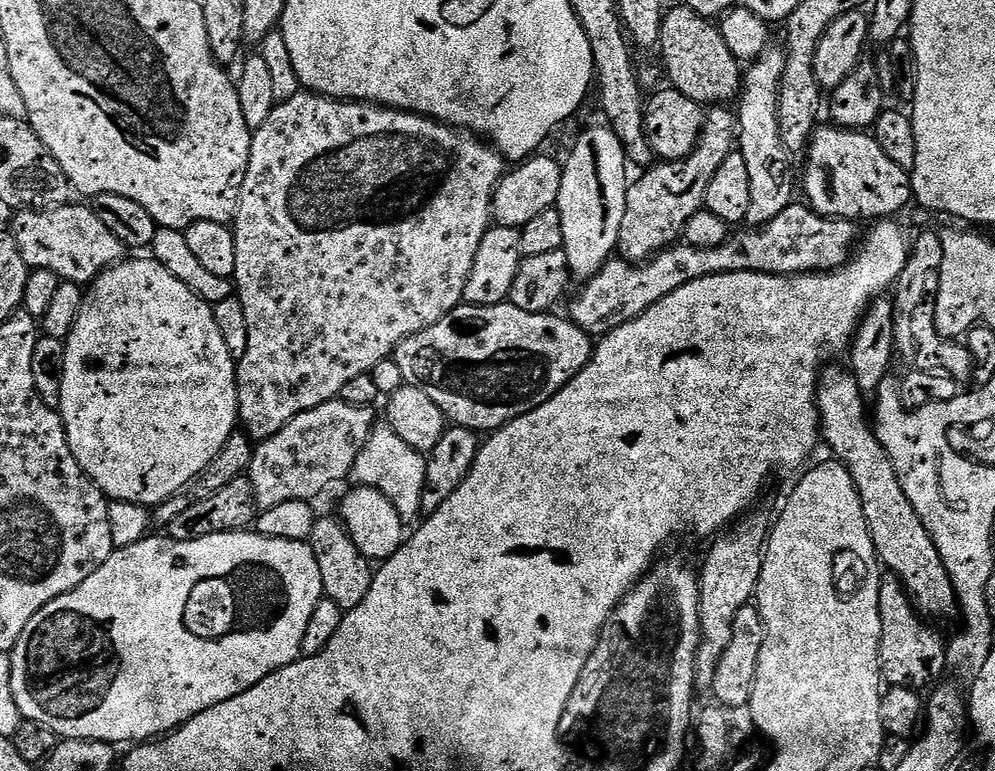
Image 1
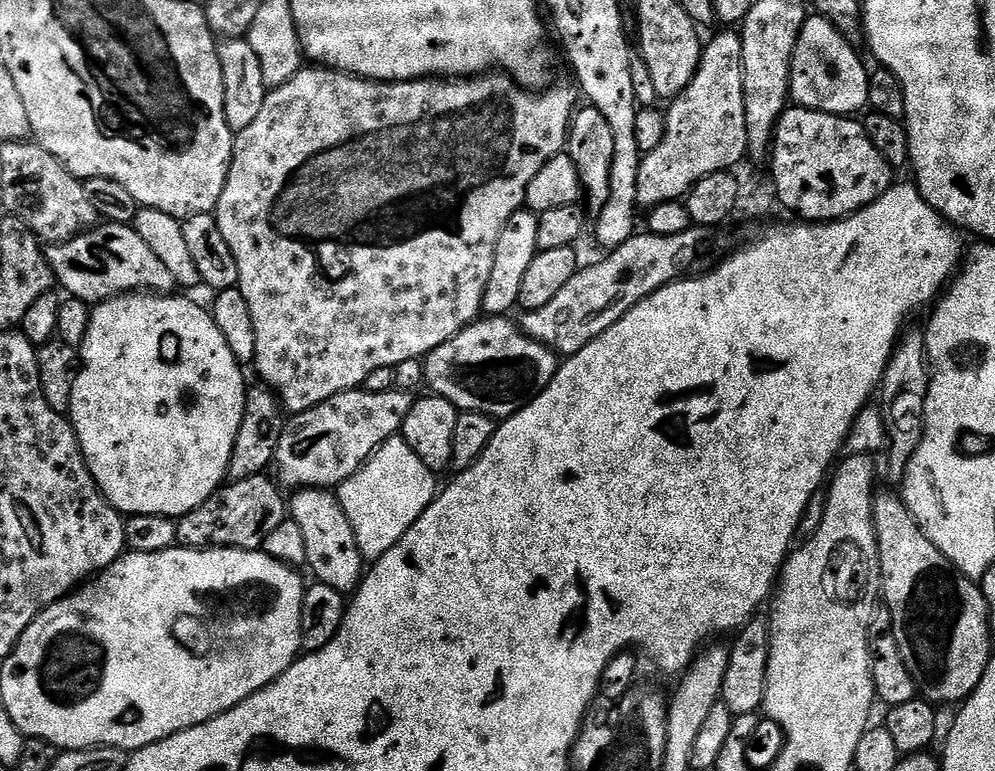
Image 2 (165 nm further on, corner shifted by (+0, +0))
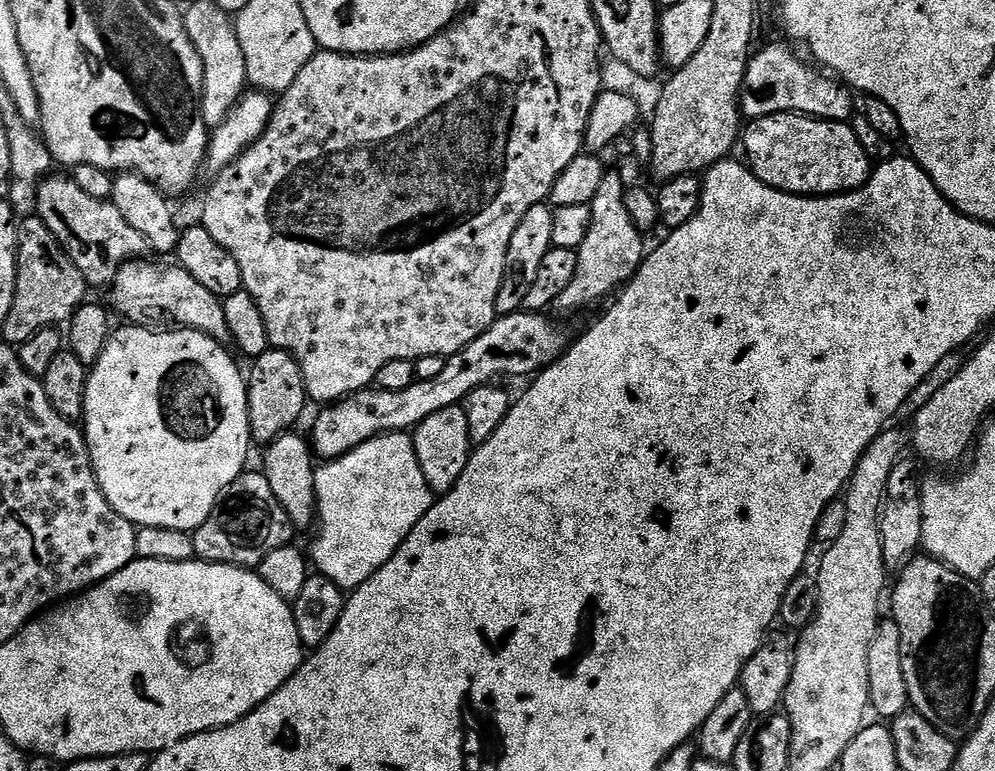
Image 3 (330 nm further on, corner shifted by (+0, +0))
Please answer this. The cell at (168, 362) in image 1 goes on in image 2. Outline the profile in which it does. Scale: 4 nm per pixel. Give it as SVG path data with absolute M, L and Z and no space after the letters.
M141 290L104 300L92 308L86 338L78 349L78 360L82 367L76 373L74 394L70 398L72 429L76 432L84 461L94 482L100 487L100 493L125 517L158 514L179 518L202 506L202 502L209 500L225 483L230 466L230 454L234 450L234 442L242 426L246 395L245 369L234 358L234 354L230 354L230 346L226 346L226 338L222 338L222 330L218 330L211 311L205 305L203 308L202 305L180 295L184 294L149 294Z

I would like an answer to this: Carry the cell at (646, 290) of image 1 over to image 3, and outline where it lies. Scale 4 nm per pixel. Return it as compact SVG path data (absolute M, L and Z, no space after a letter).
M518 311L509 316L497 316L481 336L474 338L470 346L458 350L453 356L447 357L442 366L442 374L429 380L417 380L416 383L406 386L406 390L391 392L390 390L365 390L355 392L331 406L325 407L324 412L312 424L312 436L310 435L310 448L321 461L336 460L339 456L345 456L350 450L362 446L362 442L372 440L385 432L408 432L415 429L430 414L438 414L438 410L446 410L446 406L460 404L464 397L474 389L488 386L493 383L495 376L528 376L539 374L549 364L559 360L564 355L570 344L570 336L567 336L552 320L547 320L547 315L534 312Z

